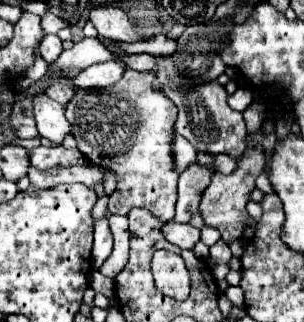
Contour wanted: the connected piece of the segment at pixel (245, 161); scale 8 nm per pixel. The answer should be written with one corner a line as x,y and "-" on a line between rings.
252,146
244,152
244,156
238,160
238,168
230,174
230,176
222,176
216,174
210,182
210,186
206,188
202,202
200,202
200,212
204,218
206,226
218,228
222,234
222,240
226,244
230,244
232,240
238,240
244,230
248,228
246,220
248,220
248,212
246,212
246,204
250,200
250,192
254,190
254,180
258,178
258,174
264,170
266,166
266,158
264,158
264,148
262,146

